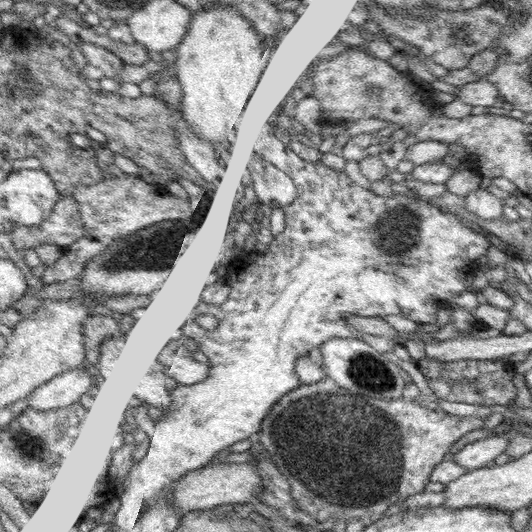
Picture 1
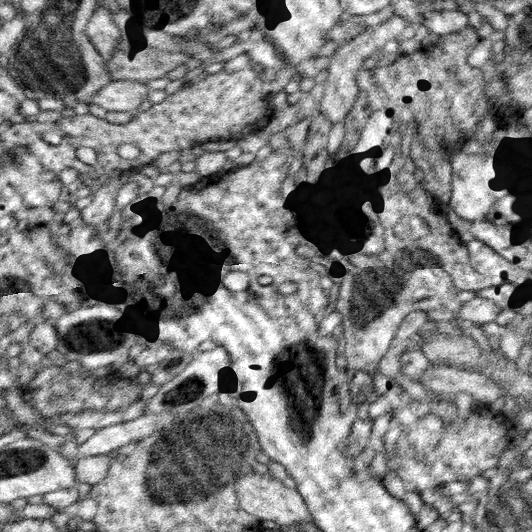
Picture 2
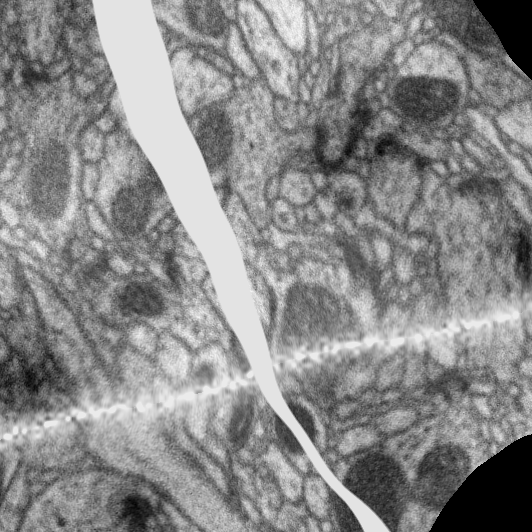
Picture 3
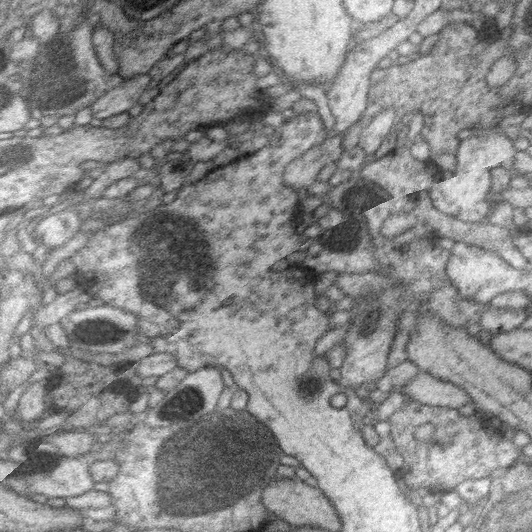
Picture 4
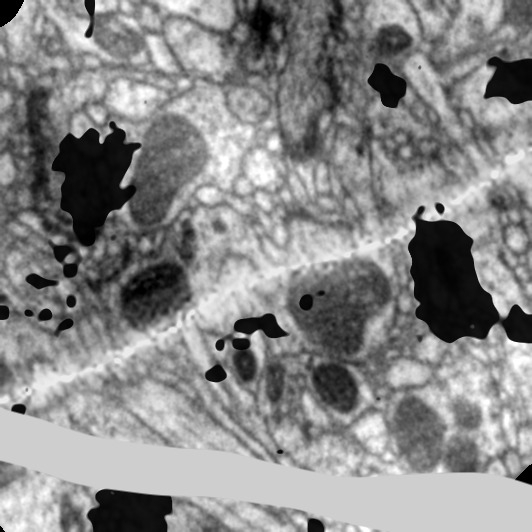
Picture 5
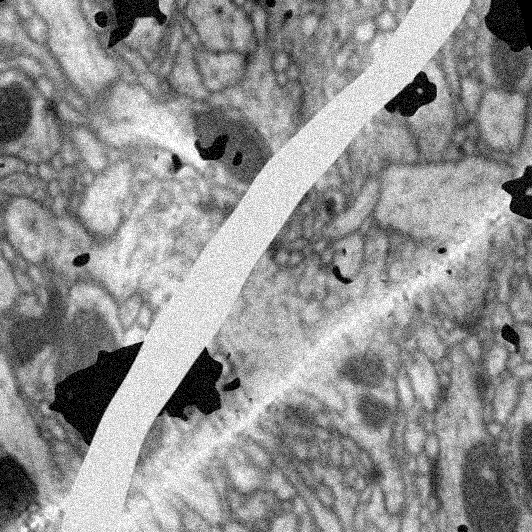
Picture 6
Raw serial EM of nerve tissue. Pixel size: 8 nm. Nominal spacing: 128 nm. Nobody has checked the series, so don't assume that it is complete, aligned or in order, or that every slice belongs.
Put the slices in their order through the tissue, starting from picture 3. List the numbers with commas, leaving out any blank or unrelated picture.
3, 5, 2, 4, 1, 6

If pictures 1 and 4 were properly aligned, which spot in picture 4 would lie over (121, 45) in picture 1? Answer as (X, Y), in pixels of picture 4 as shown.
(400, 15)

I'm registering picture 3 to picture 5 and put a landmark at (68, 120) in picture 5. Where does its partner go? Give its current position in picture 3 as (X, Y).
(65, 116)

